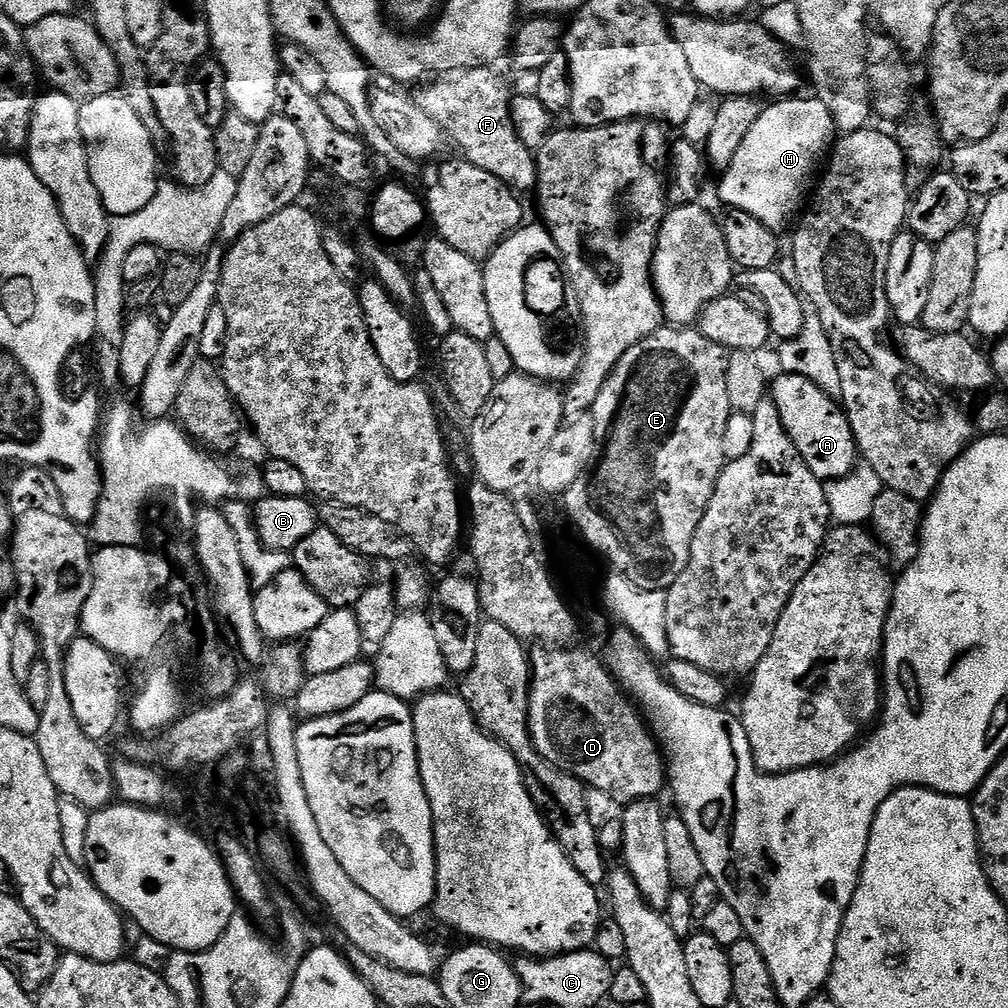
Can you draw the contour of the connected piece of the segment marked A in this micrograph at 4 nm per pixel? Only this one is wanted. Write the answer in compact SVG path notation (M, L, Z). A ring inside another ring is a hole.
M783 371L778 376L771 381L770 398L774 406L778 406L778 415L782 417L782 426L786 426L786 434L790 434L790 442L794 442L802 462L810 466L810 474L822 482L846 478L846 474L856 469L858 451L843 407L810 378Z

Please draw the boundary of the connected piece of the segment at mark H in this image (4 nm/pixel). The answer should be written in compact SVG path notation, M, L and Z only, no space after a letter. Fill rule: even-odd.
M800 98L777 99L775 102L769 103L772 104L769 108L767 105L761 111L758 122L754 122L750 134L746 134L742 147L738 149L738 154L734 154L734 162L730 162L728 171L719 177L720 196L725 200L728 208L746 210L746 214L754 214L754 218L758 218L758 222L762 222L773 230L781 230L780 228L786 227L788 223L790 223L789 225L793 223L794 217L801 211L800 203L803 202L804 195L806 195L805 200L809 195L810 185L817 175L816 167L819 164L821 167L825 163L838 136L834 118L830 118L830 110L826 110L826 106L822 106L820 100L815 98L796 99Z

